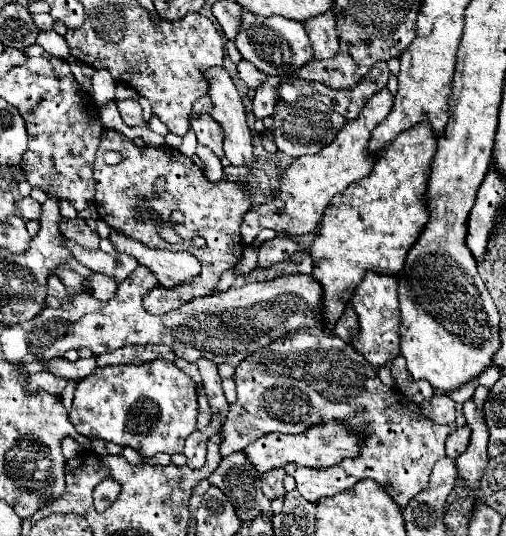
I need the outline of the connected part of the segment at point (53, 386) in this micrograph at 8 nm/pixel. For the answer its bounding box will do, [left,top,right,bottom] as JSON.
[30,371,70,395]

